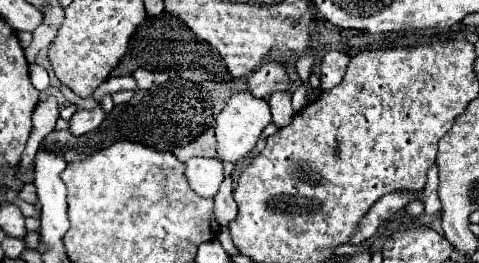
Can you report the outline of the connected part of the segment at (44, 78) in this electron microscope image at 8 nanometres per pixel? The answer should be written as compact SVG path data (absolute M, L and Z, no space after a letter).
M31 64L31 66L29 66L29 80L31 80L31 84L33 84L37 90L41 90L41 92L49 86L49 74L47 74L41 66L37 66L37 64Z

